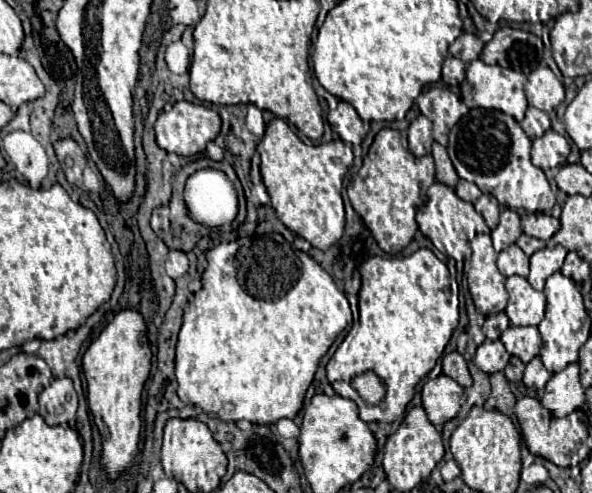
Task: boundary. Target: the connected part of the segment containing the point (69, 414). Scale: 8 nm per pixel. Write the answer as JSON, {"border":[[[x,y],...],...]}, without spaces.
{"border":[[[54,379],[52,385],[38,395],[38,403],[38,415],[42,415],[48,425],[68,423],[78,409],[78,395],[72,387],[72,379]]]}

